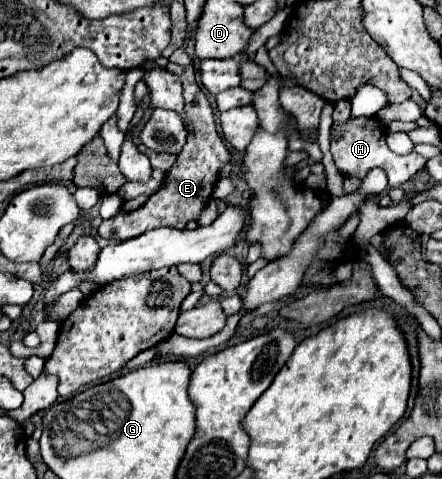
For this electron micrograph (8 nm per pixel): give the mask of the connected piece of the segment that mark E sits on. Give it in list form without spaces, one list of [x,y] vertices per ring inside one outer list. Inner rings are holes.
[[[167,65],[167,71],[177,73],[183,83],[183,97],[185,97],[185,113],[189,119],[189,125],[195,129],[193,135],[189,135],[183,151],[177,157],[175,167],[167,173],[165,177],[165,187],[151,195],[149,201],[139,207],[137,211],[131,213],[119,213],[113,219],[107,219],[99,225],[99,233],[103,233],[105,239],[109,241],[127,241],[137,235],[143,235],[149,229],[157,227],[173,227],[173,229],[183,229],[187,221],[199,217],[201,209],[205,203],[211,199],[213,185],[219,179],[219,169],[229,163],[231,155],[219,137],[215,129],[215,119],[213,119],[213,109],[205,97],[205,93],[197,85],[197,77],[193,67],[179,67],[179,65]]]

